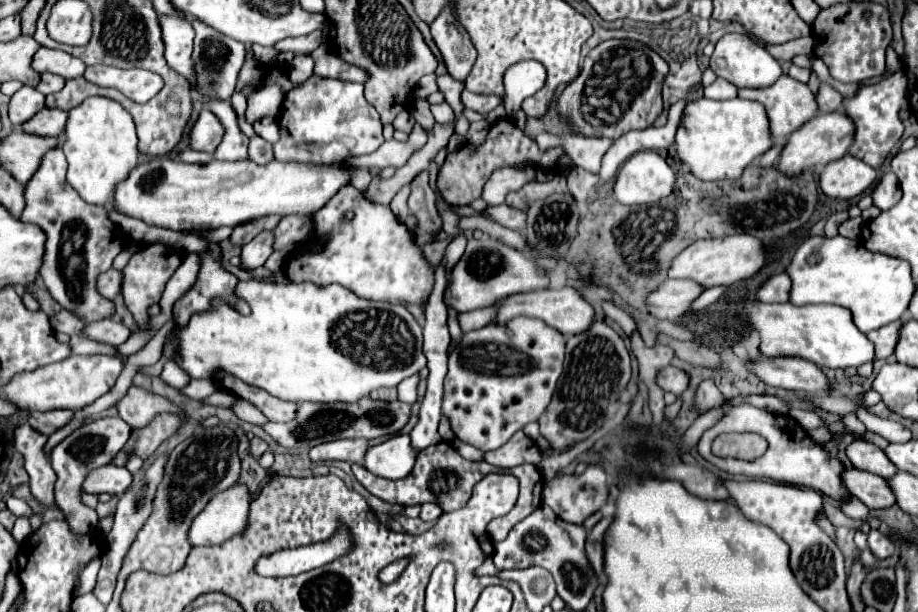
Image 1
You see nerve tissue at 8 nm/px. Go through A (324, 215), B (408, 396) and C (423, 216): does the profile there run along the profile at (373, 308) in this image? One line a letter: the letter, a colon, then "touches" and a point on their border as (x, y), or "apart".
A: touches (349, 289)
B: touches (405, 378)
C: apart

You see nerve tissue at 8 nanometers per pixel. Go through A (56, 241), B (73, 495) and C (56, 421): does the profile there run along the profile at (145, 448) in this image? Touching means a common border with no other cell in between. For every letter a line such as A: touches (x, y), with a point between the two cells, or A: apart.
A: apart
B: touches (122, 448)
C: apart

